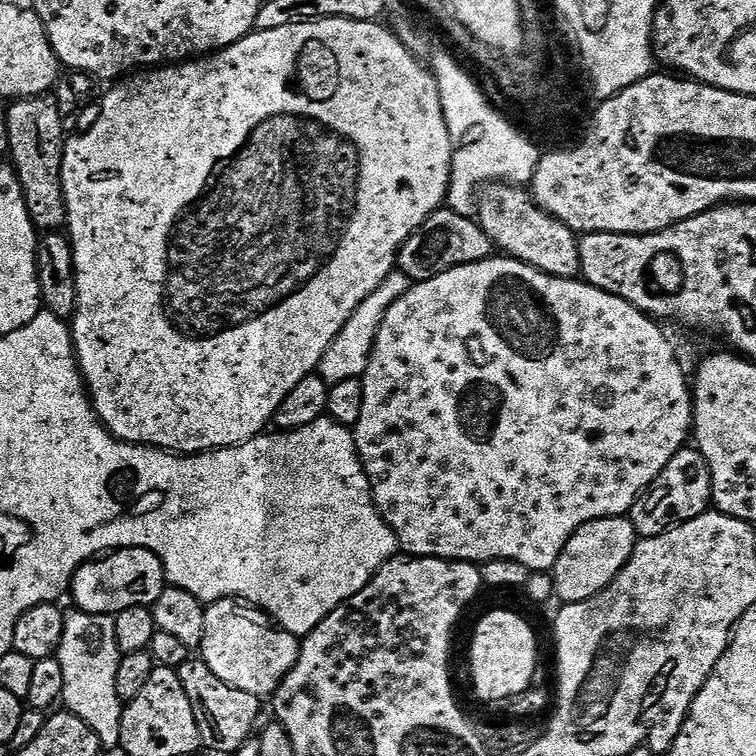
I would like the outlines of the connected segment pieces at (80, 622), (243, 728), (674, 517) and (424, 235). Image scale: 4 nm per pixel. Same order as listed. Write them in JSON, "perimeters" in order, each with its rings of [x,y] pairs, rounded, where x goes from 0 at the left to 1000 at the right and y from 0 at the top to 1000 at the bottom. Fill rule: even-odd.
{"perimeters":[[[[104,807],[91,808],[85,816],[85,832],[77,858],[82,886],[82,931],[102,947],[130,976],[139,992],[159,988],[159,950],[164,931],[152,915],[152,897],[161,866],[151,844],[155,821],[147,815],[126,815]]],[[[263,870],[255,872],[253,877],[243,877],[235,888],[241,907],[251,923],[251,934],[257,939],[257,955],[262,955],[266,985],[280,995],[311,997],[324,980],[335,975],[340,962],[340,925],[325,918],[325,913],[315,913],[294,902],[294,897],[288,897],[288,892],[283,892],[283,886],[278,886]]],[[[906,590],[886,606],[886,611],[844,653],[836,667],[833,687],[843,710],[869,709],[909,688],[923,685],[923,680],[938,676],[942,665],[942,639],[939,624],[925,595],[915,590]]],[[[594,272],[583,274],[561,292],[558,304],[545,316],[536,319],[528,335],[526,349],[546,372],[554,373],[574,368],[583,357],[599,352],[611,352],[622,347],[647,343],[652,337],[653,324],[646,311],[635,303],[634,295],[623,284],[612,286]]]]}

